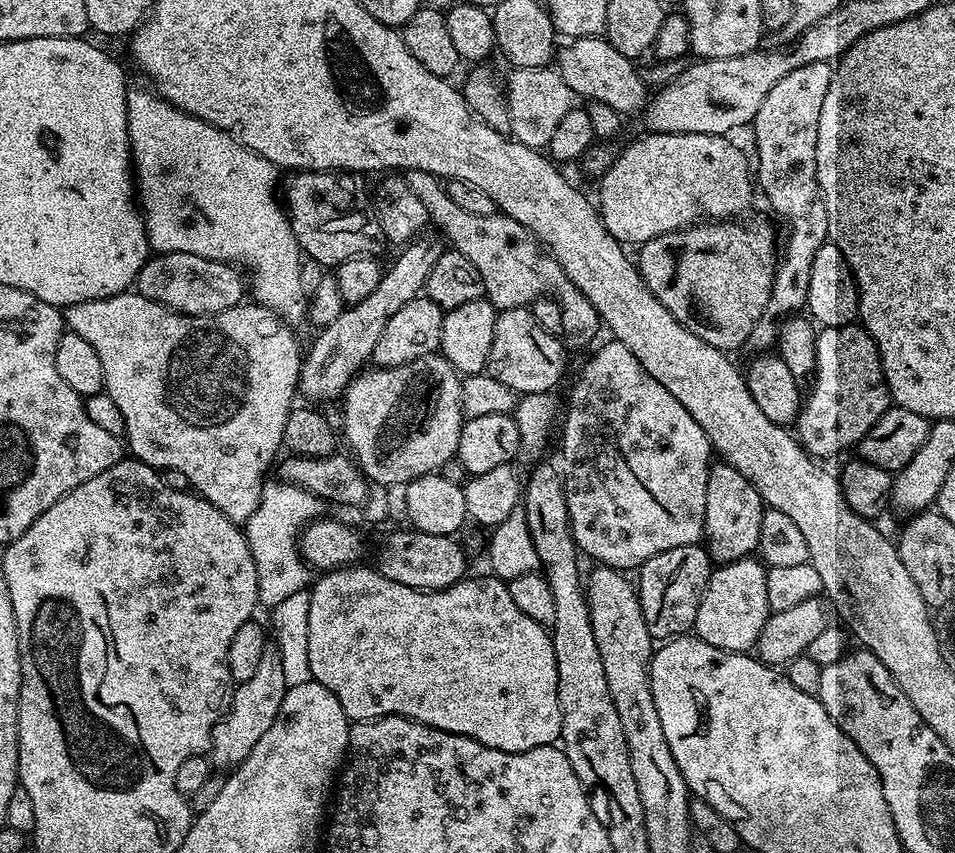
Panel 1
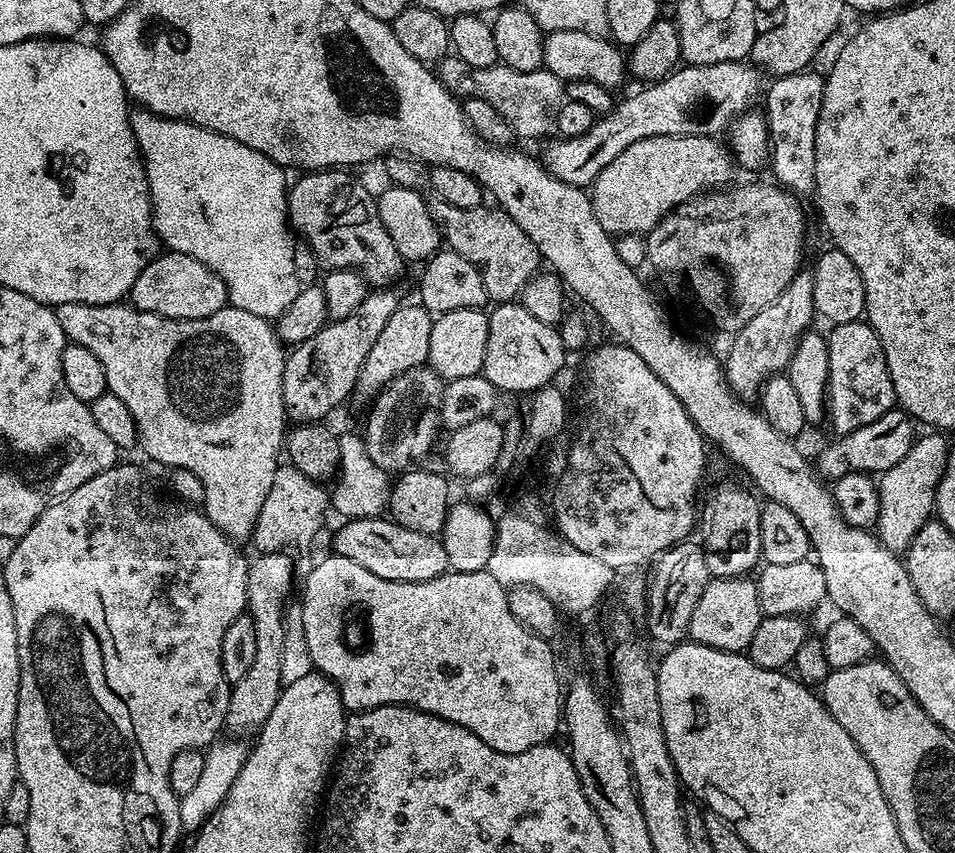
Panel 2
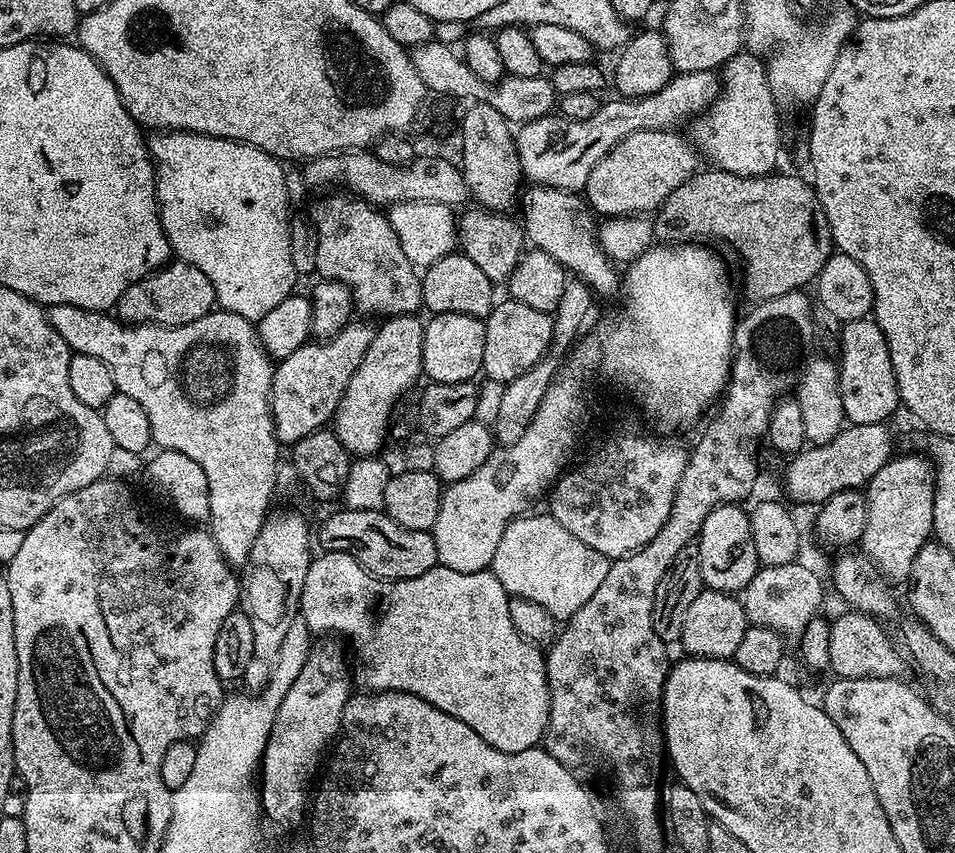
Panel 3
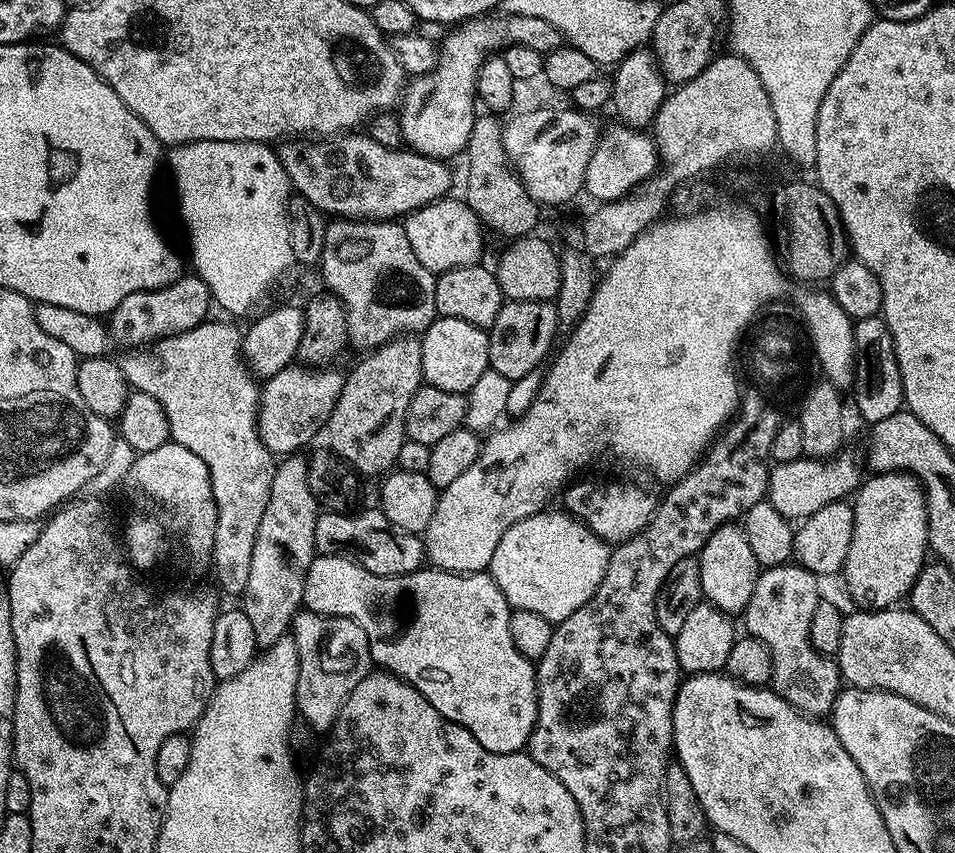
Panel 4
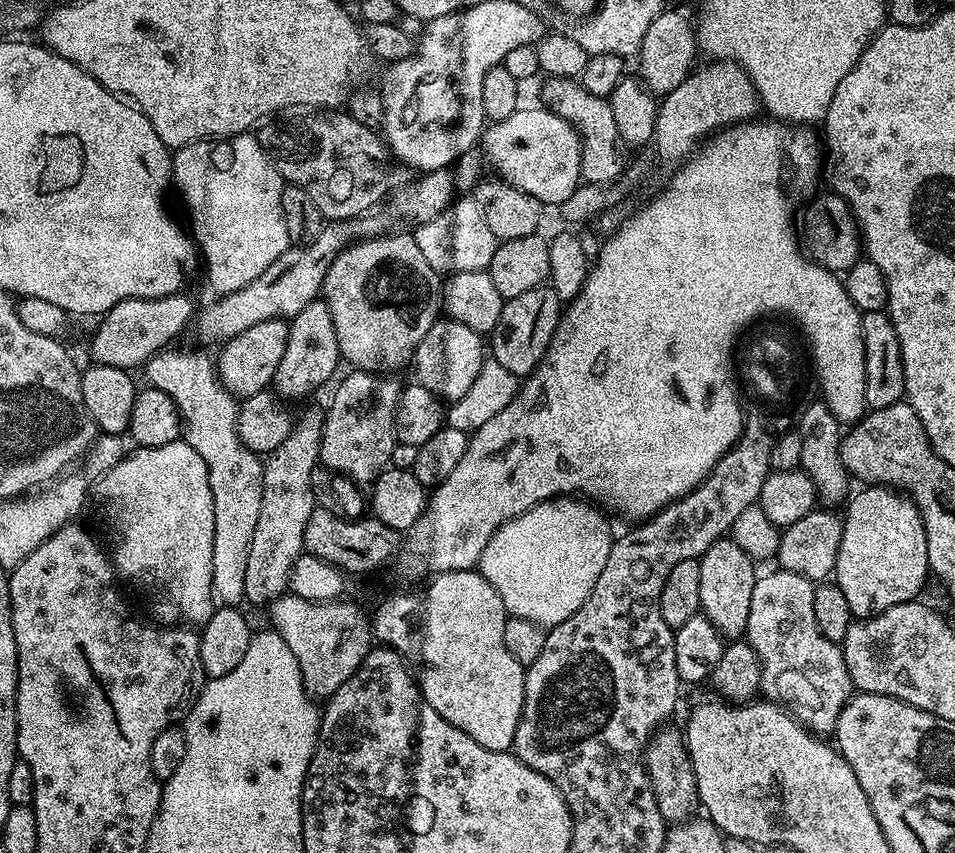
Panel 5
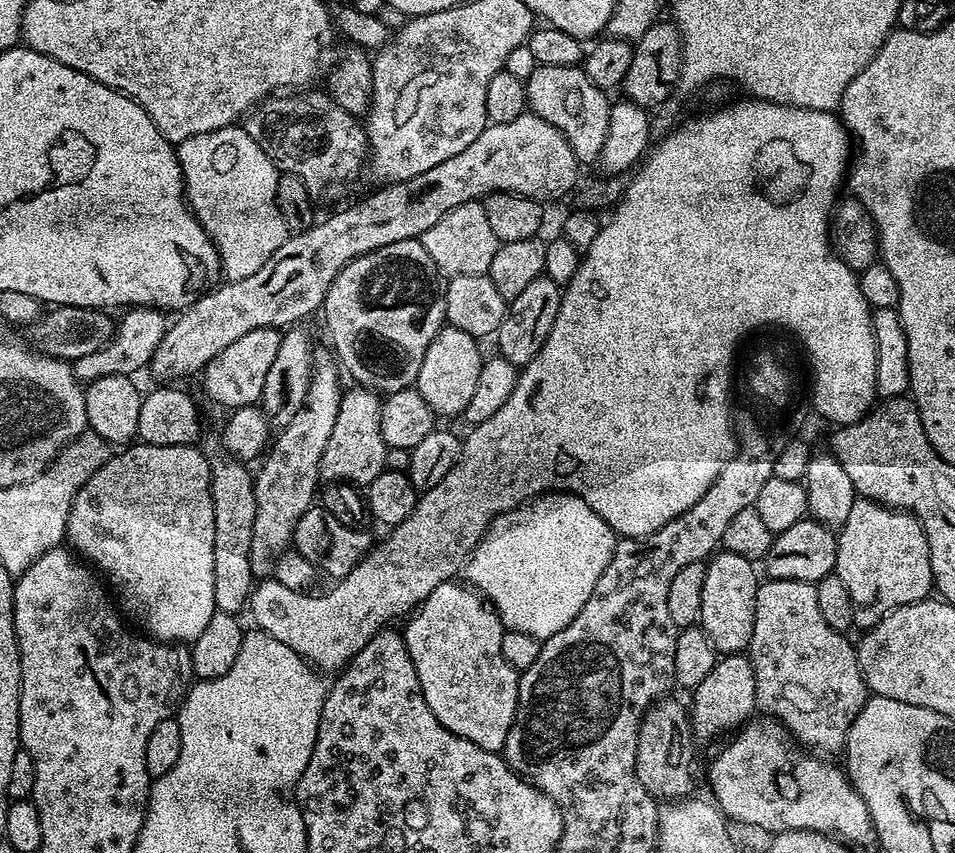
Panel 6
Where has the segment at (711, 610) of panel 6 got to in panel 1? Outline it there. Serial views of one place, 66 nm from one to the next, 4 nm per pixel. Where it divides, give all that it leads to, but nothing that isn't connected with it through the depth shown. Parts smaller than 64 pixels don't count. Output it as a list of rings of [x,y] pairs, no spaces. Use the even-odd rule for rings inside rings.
[[[716,462],[709,467],[703,543],[707,547],[713,565],[719,566],[743,560],[751,557],[759,549],[760,527],[765,507],[758,490],[754,490],[754,486],[750,486],[750,482],[746,482],[746,478],[742,478],[742,474],[734,470],[734,466]]]

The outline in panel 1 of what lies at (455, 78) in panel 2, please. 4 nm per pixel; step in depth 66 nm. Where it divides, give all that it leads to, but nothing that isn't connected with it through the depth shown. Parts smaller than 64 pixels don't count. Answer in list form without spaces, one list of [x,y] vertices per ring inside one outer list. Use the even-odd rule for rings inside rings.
[[[553,67],[515,68],[509,71],[504,82],[505,99],[508,102],[513,139],[526,146],[540,150],[547,147],[554,136],[555,127],[574,104],[574,93],[566,86],[565,80]]]

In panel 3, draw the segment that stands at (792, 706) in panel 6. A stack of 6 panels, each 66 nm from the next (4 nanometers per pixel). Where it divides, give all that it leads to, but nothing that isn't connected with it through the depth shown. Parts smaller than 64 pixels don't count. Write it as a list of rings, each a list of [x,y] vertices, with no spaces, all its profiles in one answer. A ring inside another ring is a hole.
[[[803,562],[786,566],[761,567],[742,593],[742,603],[748,615],[749,625],[769,628],[788,638],[799,638],[806,630],[806,622],[821,611],[824,588],[820,580]]]

